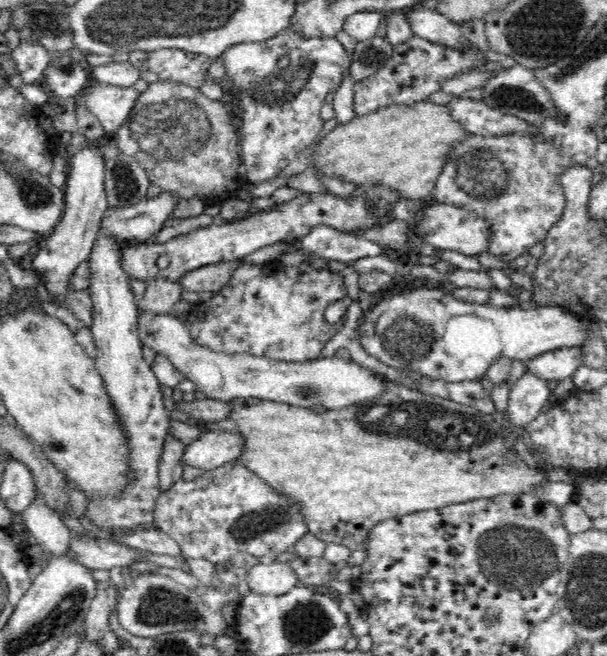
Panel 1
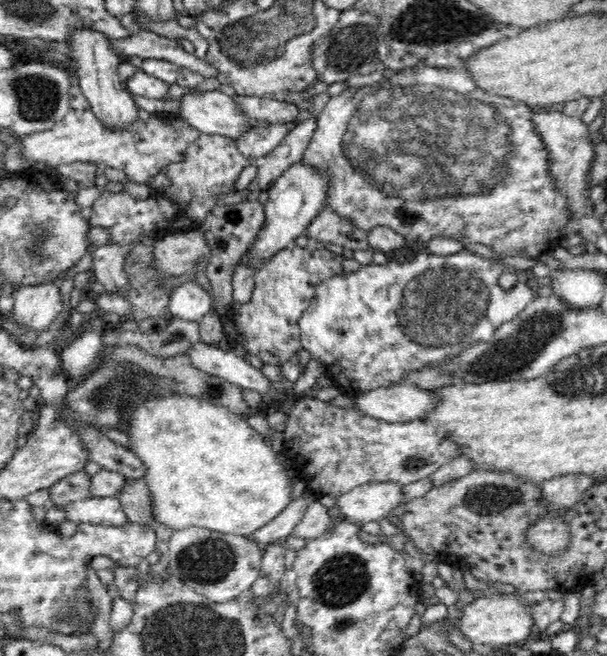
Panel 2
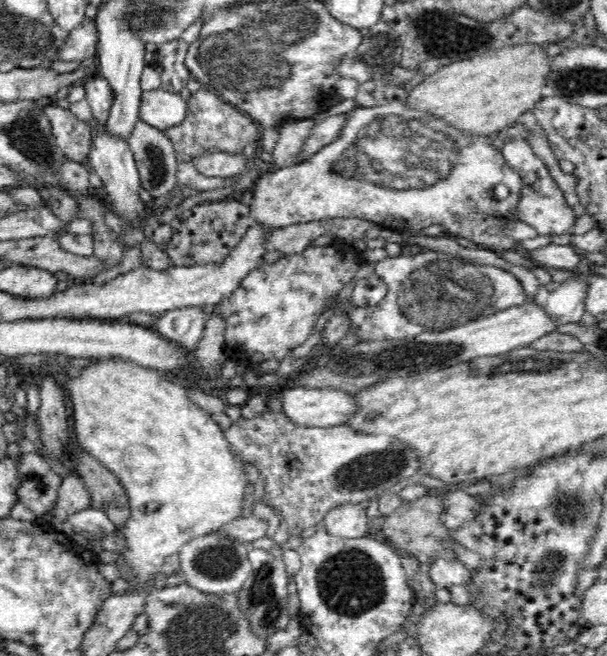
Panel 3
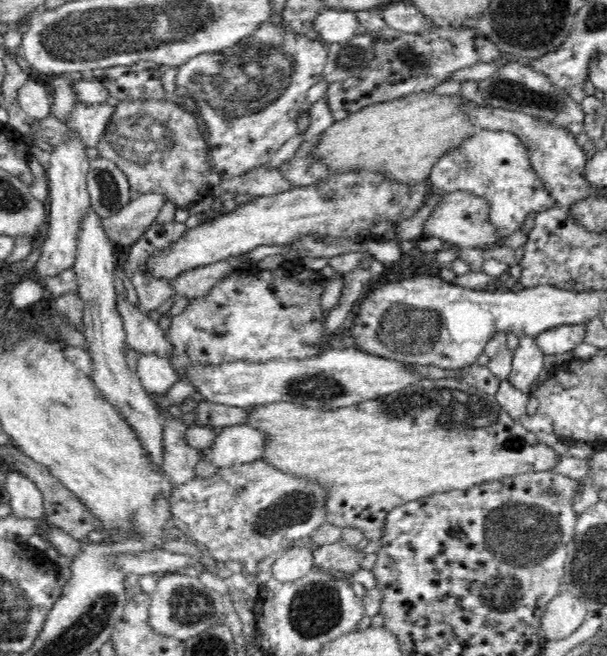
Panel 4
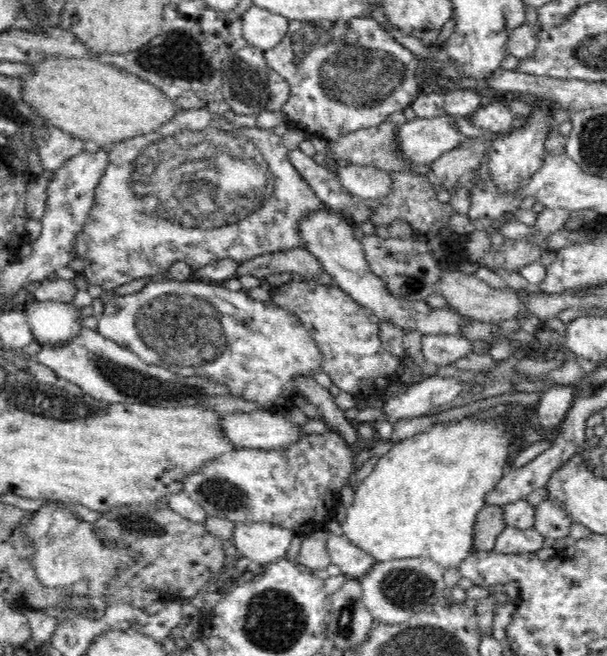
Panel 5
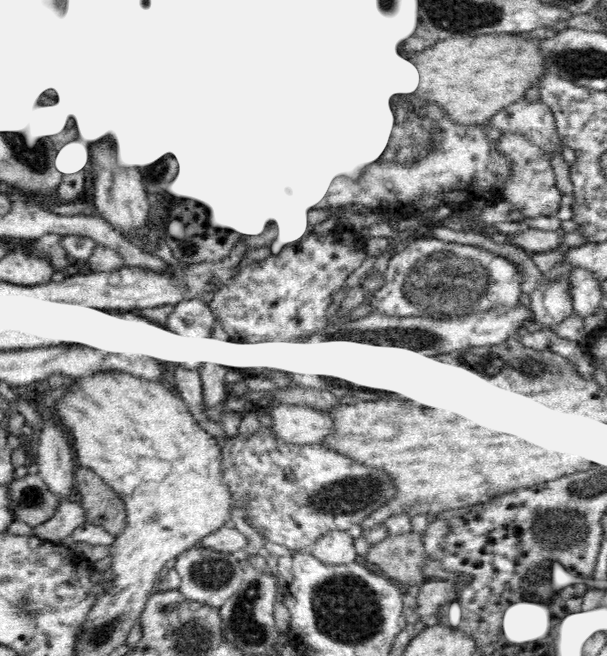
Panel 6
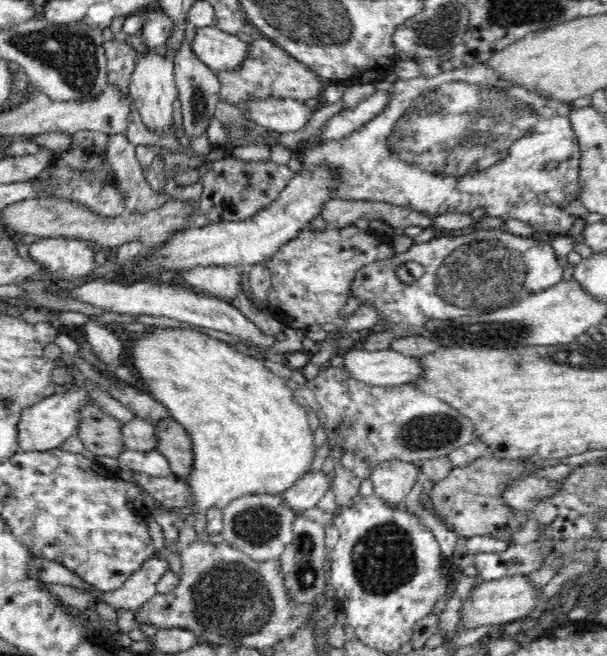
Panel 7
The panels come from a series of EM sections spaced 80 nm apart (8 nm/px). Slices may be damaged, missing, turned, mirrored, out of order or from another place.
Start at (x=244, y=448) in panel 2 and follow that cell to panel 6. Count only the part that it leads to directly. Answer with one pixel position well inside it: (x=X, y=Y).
(x=137, y=434)

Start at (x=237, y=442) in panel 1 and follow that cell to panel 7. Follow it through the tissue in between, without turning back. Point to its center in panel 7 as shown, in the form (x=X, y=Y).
(x=387, y=368)

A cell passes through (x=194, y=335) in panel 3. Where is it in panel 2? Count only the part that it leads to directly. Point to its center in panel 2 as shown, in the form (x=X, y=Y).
(x=192, y=303)

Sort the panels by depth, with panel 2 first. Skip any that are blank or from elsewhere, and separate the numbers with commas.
2, 5, 7, 3, 6, 4, 1

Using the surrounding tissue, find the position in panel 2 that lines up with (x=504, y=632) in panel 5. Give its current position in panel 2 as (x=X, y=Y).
(x=104, y=604)

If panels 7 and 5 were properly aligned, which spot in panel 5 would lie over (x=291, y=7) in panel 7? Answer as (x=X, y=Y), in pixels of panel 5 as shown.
(x=371, y=78)

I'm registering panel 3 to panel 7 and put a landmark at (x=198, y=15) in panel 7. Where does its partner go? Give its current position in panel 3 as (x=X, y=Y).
(x=148, y=82)

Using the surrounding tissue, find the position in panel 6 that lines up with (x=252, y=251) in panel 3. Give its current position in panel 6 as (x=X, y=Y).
(x=255, y=242)

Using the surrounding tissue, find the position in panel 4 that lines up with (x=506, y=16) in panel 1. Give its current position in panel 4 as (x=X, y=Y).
(x=486, y=6)

